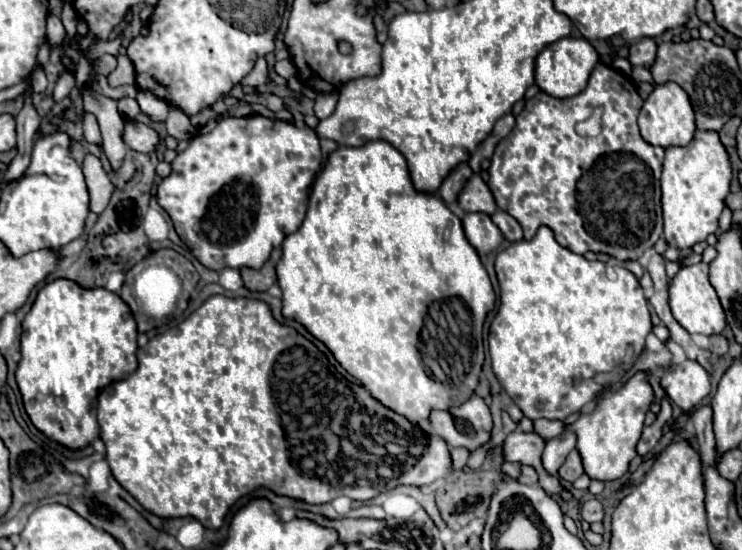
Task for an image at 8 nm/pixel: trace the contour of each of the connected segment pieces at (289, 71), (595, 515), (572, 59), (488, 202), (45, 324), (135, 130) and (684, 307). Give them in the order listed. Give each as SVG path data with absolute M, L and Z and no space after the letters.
M278 60L278 62L274 64L274 68L276 68L276 72L278 72L282 78L286 78L286 80L296 74L296 68L294 68L294 64L292 64L290 60Z
M596 498L584 502L584 506L582 506L582 518L586 522L590 522L590 524L592 522L602 522L602 518L604 518L604 506L602 506L602 502L596 500Z
M562 38L550 46L546 46L536 58L536 84L550 96L570 98L582 92L588 84L590 72L598 62L598 52L586 38Z
M478 174L466 182L462 194L458 196L458 206L462 212L482 212L488 216L494 216L498 210L496 200L492 198L492 190Z
M60 278L40 288L22 330L22 359L16 382L28 418L60 446L70 450L86 448L100 438L96 422L98 392L112 380L136 370L138 330L128 304L104 288L86 290L72 280Z
M126 122L126 126L124 126L124 142L136 152L150 154L150 152L156 150L156 146L160 142L160 136L156 134L156 130L152 130L146 124Z
M698 262L692 266L680 268L680 272L672 278L672 282L668 286L668 304L670 304L674 318L690 334L706 334L706 336L720 334L726 326L720 300L712 288L712 284L708 282L708 264L706 262Z

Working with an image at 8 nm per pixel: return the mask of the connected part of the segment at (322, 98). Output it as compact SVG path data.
M330 92L330 94L318 94L314 100L314 112L318 118L328 118L338 102L338 92Z

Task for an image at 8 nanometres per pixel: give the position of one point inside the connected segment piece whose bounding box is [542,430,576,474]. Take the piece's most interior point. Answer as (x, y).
(557, 449)

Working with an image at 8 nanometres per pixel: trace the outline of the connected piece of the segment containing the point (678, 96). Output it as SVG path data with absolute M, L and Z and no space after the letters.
M666 82L664 86L654 86L652 94L646 98L640 116L638 116L638 126L640 126L640 134L646 142L654 144L654 146L686 146L690 144L694 130L696 130L696 122L694 122L694 114L692 114L692 104L688 102L688 94L684 94L682 86L676 86L676 82Z

